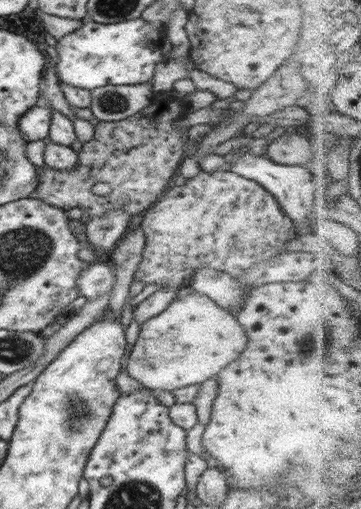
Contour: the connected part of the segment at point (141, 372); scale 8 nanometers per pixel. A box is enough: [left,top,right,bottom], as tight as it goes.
[126,293,248,392]

